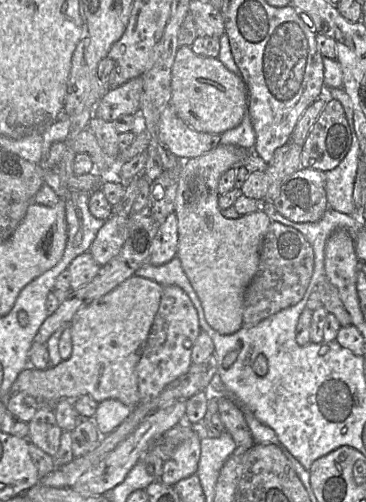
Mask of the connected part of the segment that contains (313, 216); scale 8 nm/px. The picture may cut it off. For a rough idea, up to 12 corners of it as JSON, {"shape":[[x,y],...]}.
{"shape":[[300,168],[272,204],[293,222],[328,209],[325,172]]}

